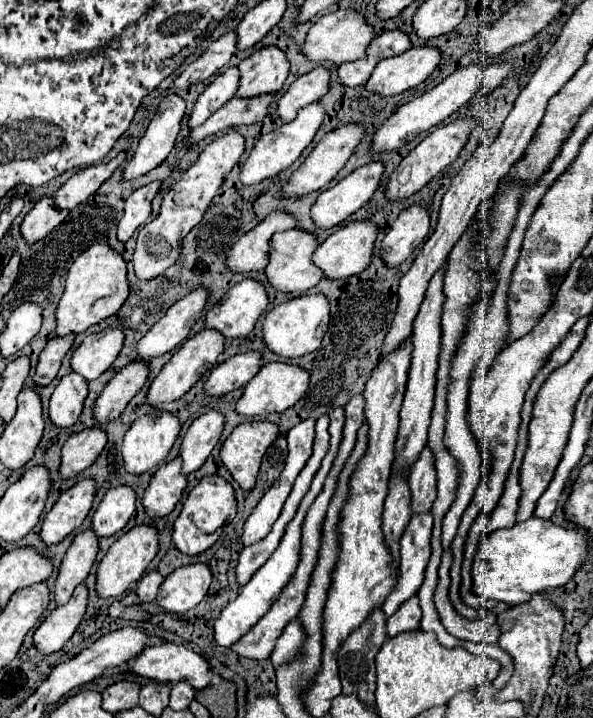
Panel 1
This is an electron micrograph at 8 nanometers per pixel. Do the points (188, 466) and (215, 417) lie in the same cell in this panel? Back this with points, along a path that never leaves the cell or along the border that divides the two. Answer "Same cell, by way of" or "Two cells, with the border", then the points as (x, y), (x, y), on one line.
Same cell, by way of (201, 424)

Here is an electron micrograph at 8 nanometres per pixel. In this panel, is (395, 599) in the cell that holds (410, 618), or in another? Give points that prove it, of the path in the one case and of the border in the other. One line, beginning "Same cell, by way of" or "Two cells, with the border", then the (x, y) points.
Two cells, with the border (387, 617), (395, 614), (404, 602), (417, 595)

